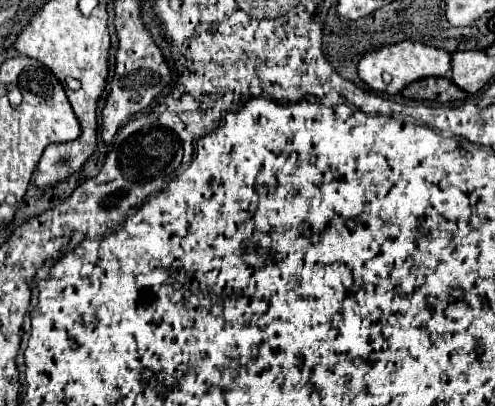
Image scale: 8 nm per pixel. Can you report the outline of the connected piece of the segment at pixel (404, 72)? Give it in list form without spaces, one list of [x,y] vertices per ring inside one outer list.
[[[402,41],[396,45],[386,45],[378,51],[368,53],[358,63],[358,75],[360,79],[370,85],[374,91],[382,91],[388,95],[400,93],[406,85],[424,79],[424,77],[444,77],[450,71],[450,53],[444,49],[436,49],[430,45],[414,43],[414,41]]]

